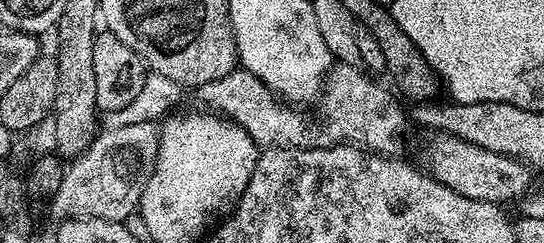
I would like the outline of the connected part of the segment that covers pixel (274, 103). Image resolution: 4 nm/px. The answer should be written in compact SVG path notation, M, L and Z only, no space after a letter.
M336 61L326 76L325 89L321 94L323 118L327 121L323 134L309 119L290 110L287 107L290 105L280 101L265 83L253 76L253 72L242 68L229 72L229 76L221 76L221 80L198 87L197 94L208 111L231 119L249 134L259 148L296 146L308 150L314 146L354 144L372 154L395 156L403 146L401 136L407 118L399 107L400 99L388 90L358 65Z

